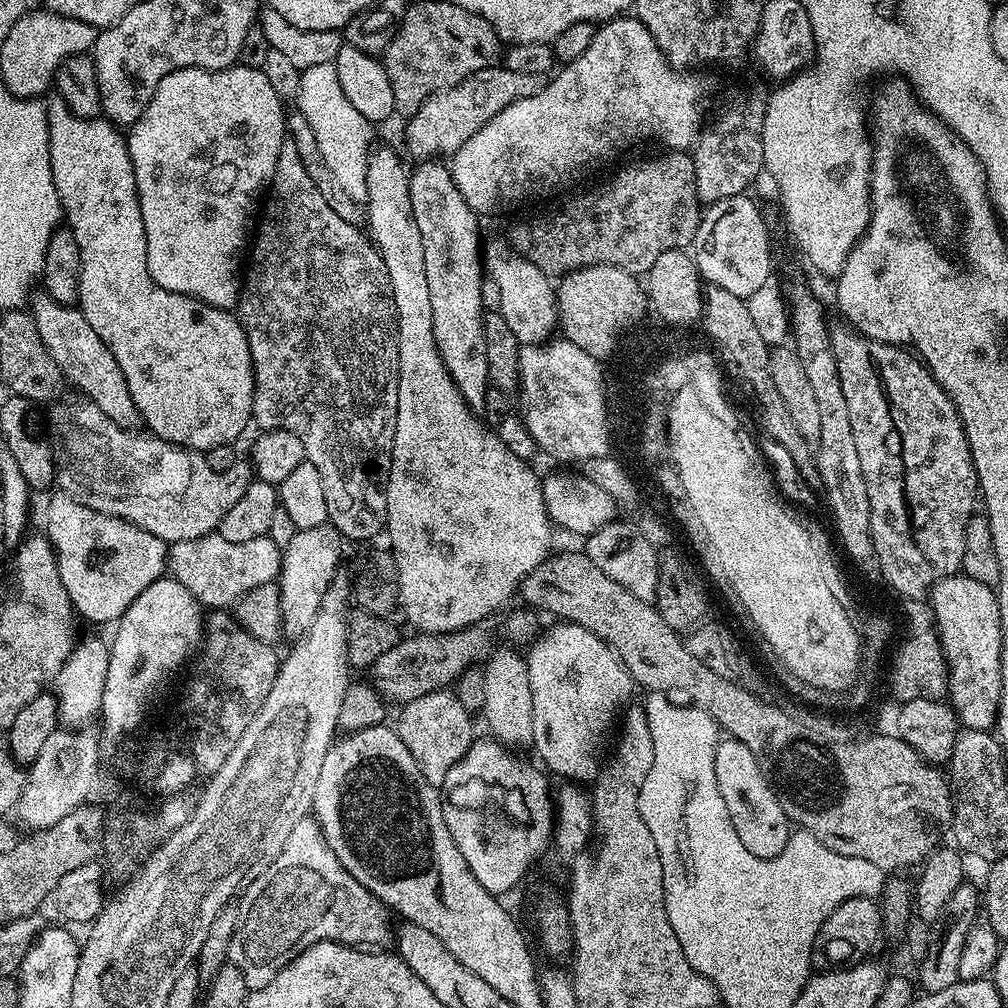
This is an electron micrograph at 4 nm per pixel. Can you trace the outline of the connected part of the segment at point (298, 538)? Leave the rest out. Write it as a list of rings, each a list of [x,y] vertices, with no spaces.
[[[330,523],[312,526],[307,530],[299,528],[296,533],[291,536],[290,542],[282,546],[276,583],[279,586],[281,631],[285,637],[288,635],[289,639],[294,640],[309,628],[309,624],[313,621],[314,614],[317,613],[318,606],[325,596],[330,582],[334,576],[337,575],[339,569],[337,566],[340,562],[342,546],[344,546],[343,537],[337,528]]]

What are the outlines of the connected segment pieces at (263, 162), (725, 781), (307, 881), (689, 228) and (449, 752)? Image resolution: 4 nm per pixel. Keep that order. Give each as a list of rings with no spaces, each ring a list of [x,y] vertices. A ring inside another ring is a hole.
[[[241,63],[230,68],[215,70],[179,68],[166,74],[162,78],[162,82],[158,82],[158,86],[154,90],[154,98],[150,98],[142,118],[138,118],[136,123],[131,125],[126,139],[130,150],[130,162],[134,166],[134,182],[142,210],[142,222],[146,230],[148,273],[159,288],[167,292],[192,296],[203,304],[209,304],[215,308],[232,310],[237,307],[242,287],[240,275],[242,265],[246,260],[246,249],[250,244],[250,233],[254,228],[254,217],[261,207],[262,197],[267,193],[274,178],[274,166],[278,166],[278,154],[282,150],[282,142],[285,138],[286,104],[278,94],[274,94],[274,86],[270,86],[270,81],[266,78],[262,68],[247,68]]]
[[[731,738],[721,739],[714,754],[714,774],[718,778],[718,790],[722,794],[722,802],[726,802],[730,822],[734,830],[738,830],[738,838],[742,838],[742,846],[763,860],[775,861],[776,856],[783,852],[785,855],[790,844],[790,821],[750,746]]]
[[[305,818],[290,830],[290,838],[286,838],[286,846],[282,846],[282,854],[270,862],[268,869],[248,881],[238,900],[240,913],[234,926],[234,938],[230,938],[228,963],[242,970],[242,978],[246,978],[248,989],[261,988],[278,974],[299,952],[305,952],[318,942],[334,941],[335,944],[353,946],[384,946],[393,939],[394,923],[390,909],[384,901],[362,886],[334,858],[334,850],[324,841],[320,825],[315,819]]]
[[[668,150],[664,156],[653,160],[640,160],[637,164],[628,164],[620,168],[605,184],[584,192],[581,196],[572,196],[561,208],[548,212],[545,216],[532,216],[529,220],[520,220],[506,233],[506,239],[512,249],[522,258],[534,262],[550,278],[563,277],[565,272],[573,272],[586,266],[605,264],[618,266],[633,274],[644,274],[654,261],[666,250],[687,249],[700,225],[702,205],[696,193],[694,162],[684,150]]]
[[[441,690],[422,694],[422,698],[414,698],[399,711],[398,731],[406,750],[410,750],[428,781],[437,786],[443,785],[448,771],[464,757],[468,747],[474,743],[469,709],[458,702],[455,691]]]

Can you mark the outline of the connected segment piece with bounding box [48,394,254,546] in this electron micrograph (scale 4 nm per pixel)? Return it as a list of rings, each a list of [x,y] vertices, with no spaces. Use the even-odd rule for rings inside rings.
[[[80,394],[73,395],[69,400],[57,399],[48,412],[48,432],[56,436],[50,440],[52,457],[56,463],[55,483],[58,488],[60,484],[59,491],[69,501],[117,521],[125,520],[128,526],[154,534],[169,546],[215,533],[226,510],[230,510],[230,506],[242,498],[246,486],[254,479],[251,463],[237,462],[230,466],[230,470],[215,472],[210,470],[203,451],[181,448],[179,444],[172,444],[140,430],[120,428],[92,400]]]

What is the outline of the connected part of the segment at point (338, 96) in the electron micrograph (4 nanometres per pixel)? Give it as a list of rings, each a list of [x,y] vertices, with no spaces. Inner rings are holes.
[[[335,63],[303,69],[294,104],[314,129],[314,138],[318,138],[318,150],[322,150],[322,158],[326,158],[326,166],[330,166],[334,178],[342,185],[342,190],[346,190],[350,198],[367,201],[366,166],[368,154],[374,147],[374,125],[362,118],[362,114],[358,114],[354,106],[350,106],[346,94],[342,94]]]

